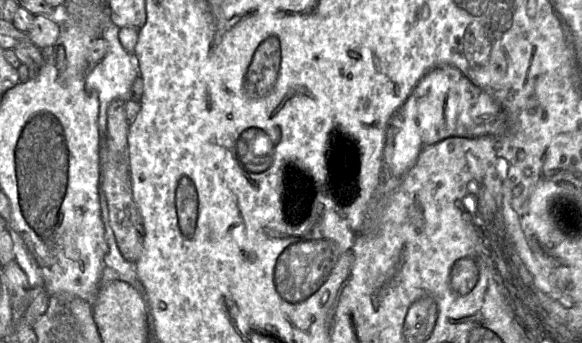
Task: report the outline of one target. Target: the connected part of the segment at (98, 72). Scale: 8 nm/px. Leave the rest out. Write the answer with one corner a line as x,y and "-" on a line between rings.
110,22
101,32
101,37
107,42
107,53
105,57
95,65
92,65
86,76
87,92
97,92
99,99
98,112
98,135
99,149
101,147
101,137
107,134
107,108
111,101
122,99
131,100
131,89
137,73
131,64
131,54
128,53
121,45
119,40
119,27

